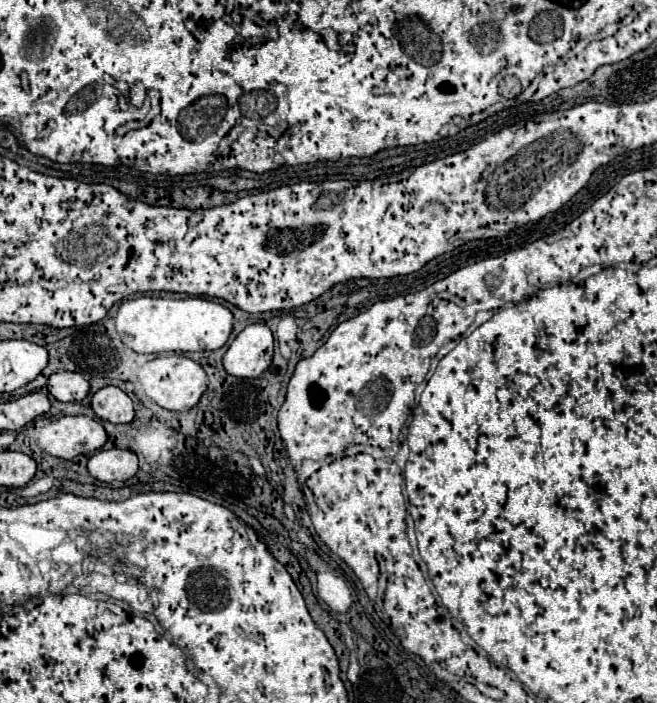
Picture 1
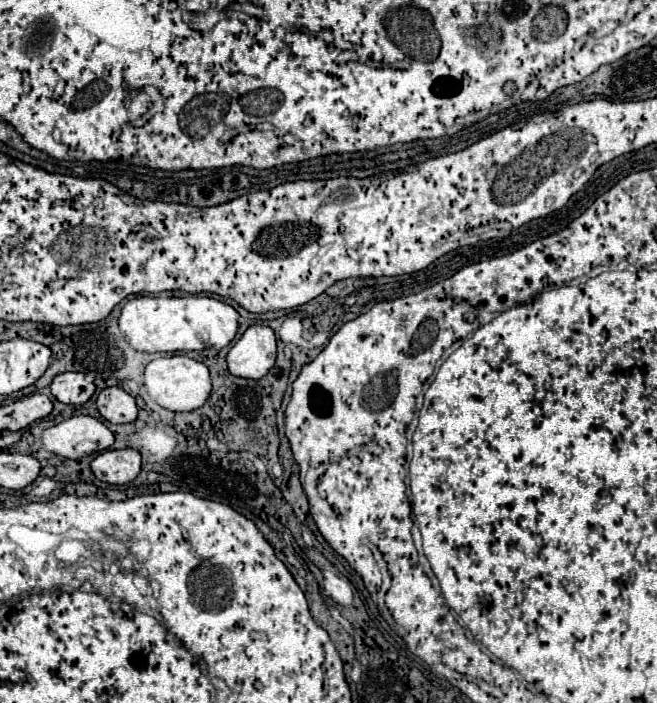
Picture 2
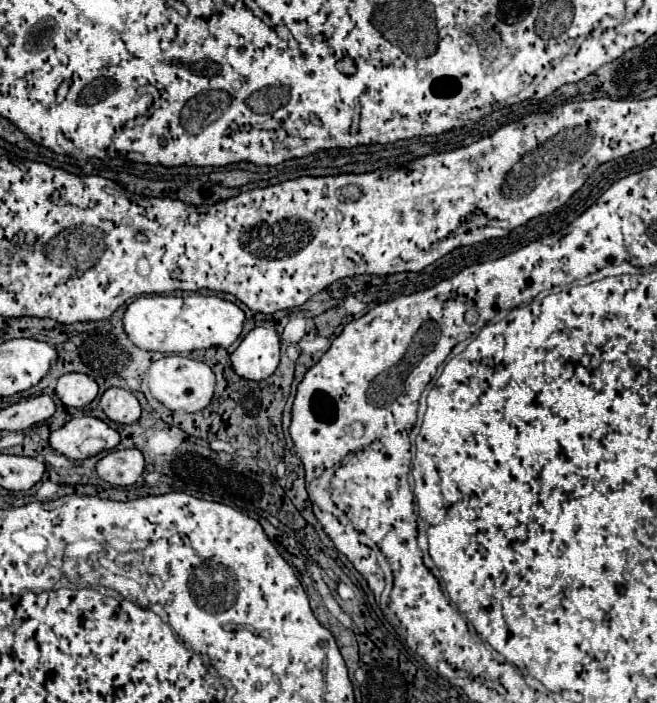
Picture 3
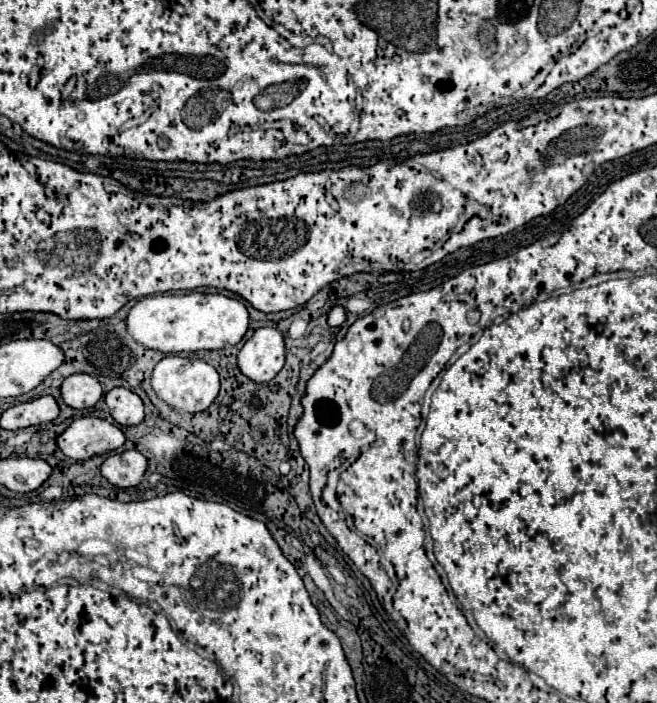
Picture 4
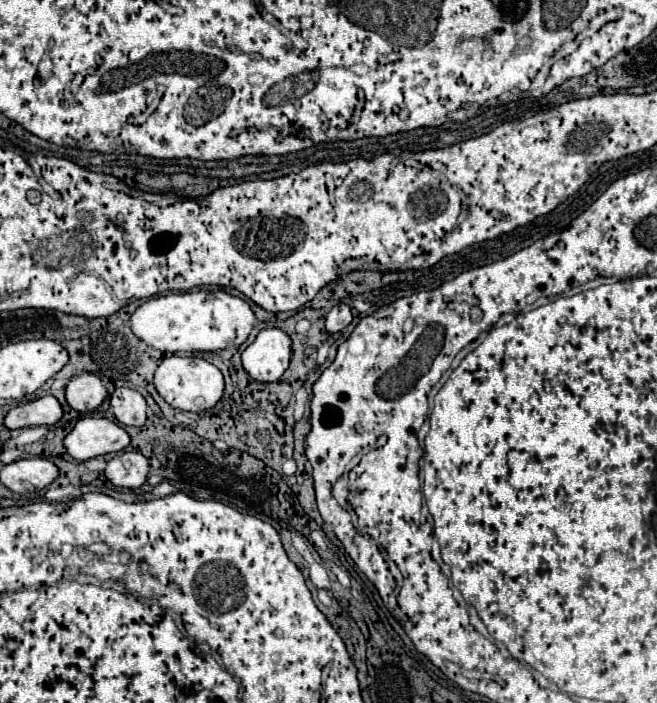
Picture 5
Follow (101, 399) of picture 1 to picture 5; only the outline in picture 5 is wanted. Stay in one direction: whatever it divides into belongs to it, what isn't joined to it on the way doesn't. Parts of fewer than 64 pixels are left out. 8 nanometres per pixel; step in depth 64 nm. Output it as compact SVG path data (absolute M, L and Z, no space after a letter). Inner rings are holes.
M116 388L110 396L110 408L124 426L144 426L146 422L146 400L132 388Z

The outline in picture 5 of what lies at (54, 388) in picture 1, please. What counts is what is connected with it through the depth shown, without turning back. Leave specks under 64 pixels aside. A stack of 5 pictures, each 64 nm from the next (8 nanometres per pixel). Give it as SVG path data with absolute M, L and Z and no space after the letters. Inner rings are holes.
M96 374L74 376L66 386L66 400L78 412L94 412L108 398L108 390Z

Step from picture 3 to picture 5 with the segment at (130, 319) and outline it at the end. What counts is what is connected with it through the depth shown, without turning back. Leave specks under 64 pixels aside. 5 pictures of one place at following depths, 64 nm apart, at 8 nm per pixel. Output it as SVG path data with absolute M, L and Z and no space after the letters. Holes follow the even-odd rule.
M195 289L156 296L144 302L130 318L132 332L162 352L216 352L230 346L240 346L248 340L256 316L250 304L224 290Z

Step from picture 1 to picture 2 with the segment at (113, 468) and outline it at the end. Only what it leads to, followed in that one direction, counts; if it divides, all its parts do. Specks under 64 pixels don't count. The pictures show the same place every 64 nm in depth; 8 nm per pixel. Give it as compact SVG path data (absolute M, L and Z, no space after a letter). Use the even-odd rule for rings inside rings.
M134 448L106 450L92 460L92 472L98 480L124 486L140 474L140 452Z

